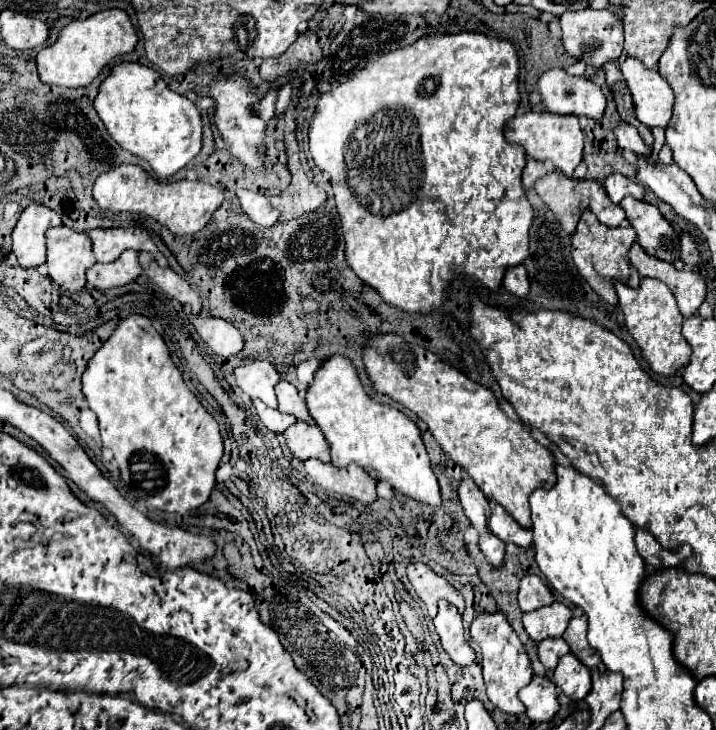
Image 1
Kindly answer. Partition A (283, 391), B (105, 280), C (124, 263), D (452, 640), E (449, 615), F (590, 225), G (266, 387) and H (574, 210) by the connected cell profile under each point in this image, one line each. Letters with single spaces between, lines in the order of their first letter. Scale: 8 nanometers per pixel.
A
B C
D E
F
G
H

